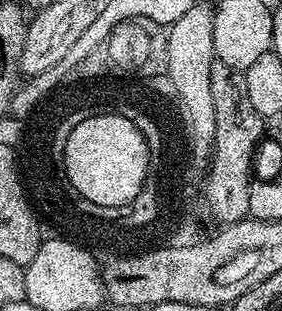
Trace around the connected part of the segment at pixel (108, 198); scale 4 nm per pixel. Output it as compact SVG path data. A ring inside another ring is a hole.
M115 115L114 118L94 119L77 127L65 150L66 172L75 193L82 199L91 201L92 204L109 207L125 208L135 202L144 186L149 161L151 159L148 144L145 142L143 133L131 120L125 119L121 115Z

